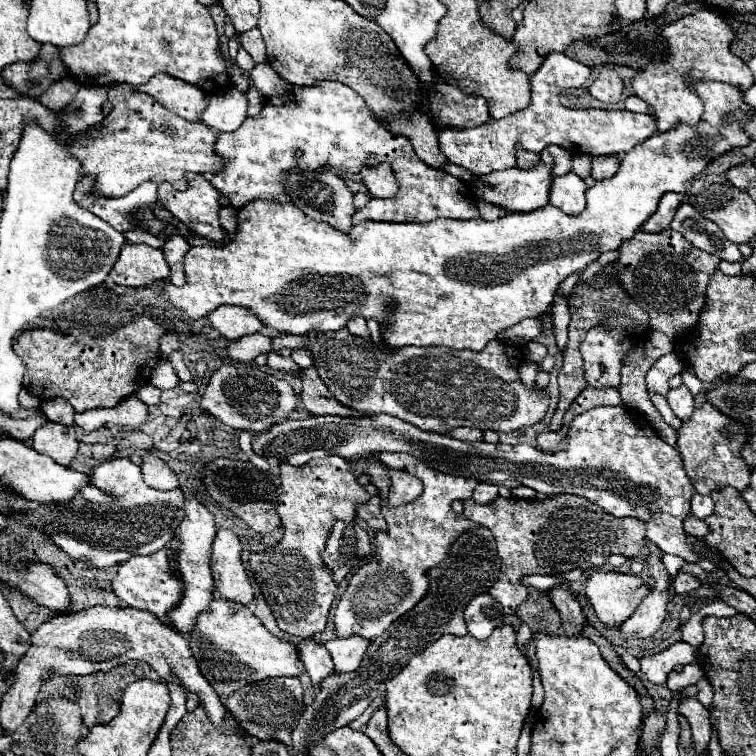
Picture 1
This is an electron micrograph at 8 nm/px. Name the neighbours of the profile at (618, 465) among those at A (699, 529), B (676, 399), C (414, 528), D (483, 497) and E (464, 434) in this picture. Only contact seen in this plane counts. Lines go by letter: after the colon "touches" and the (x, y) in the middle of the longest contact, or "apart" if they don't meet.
A: touches (684, 524)
B: apart
C: touches (428, 464)
D: touches (488, 482)
E: touches (463, 440)

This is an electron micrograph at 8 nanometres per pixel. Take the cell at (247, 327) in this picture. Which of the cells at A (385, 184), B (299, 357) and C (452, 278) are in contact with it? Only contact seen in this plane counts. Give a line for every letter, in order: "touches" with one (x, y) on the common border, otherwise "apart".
A: apart
B: apart
C: touches (238, 306)

